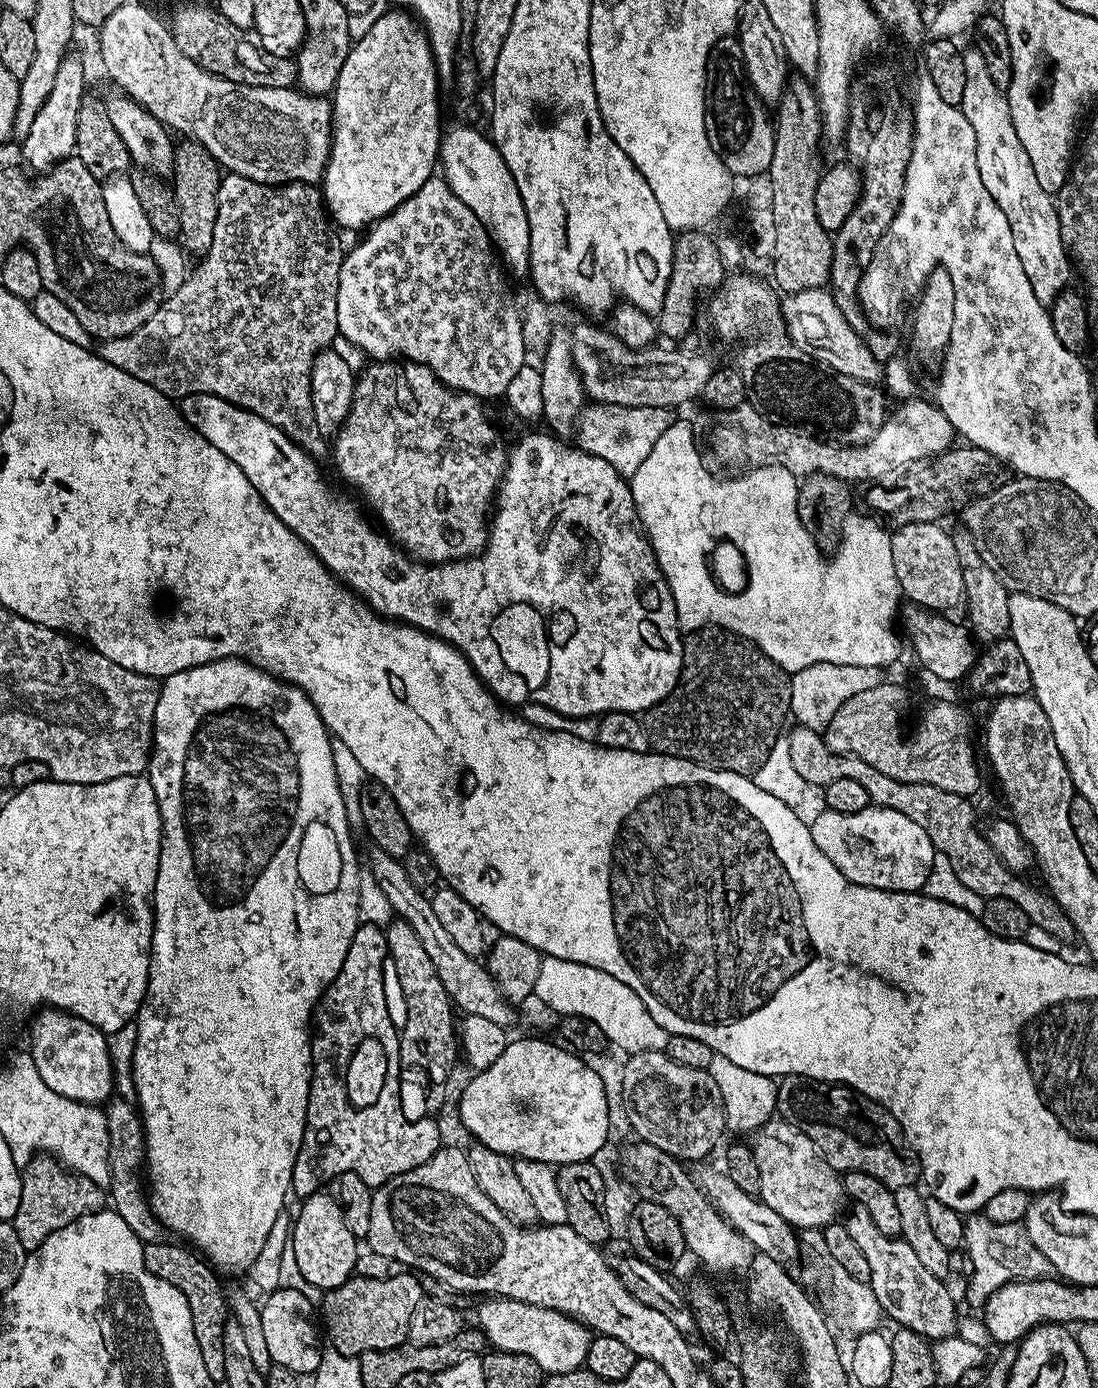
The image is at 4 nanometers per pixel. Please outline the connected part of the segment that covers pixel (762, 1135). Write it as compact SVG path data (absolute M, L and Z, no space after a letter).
M771 1118L754 1132L756 1141L751 1141L752 1160L758 1164L758 1196L764 1201L774 1214L782 1214L786 1223L791 1224L793 1229L817 1228L823 1230L837 1219L840 1207L846 1204L844 1194L844 1181L841 1173L834 1171L829 1164L820 1156L820 1151L794 1126L790 1126L785 1120Z

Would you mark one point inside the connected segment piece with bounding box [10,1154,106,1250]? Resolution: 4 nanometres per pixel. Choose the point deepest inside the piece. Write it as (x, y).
(52, 1197)

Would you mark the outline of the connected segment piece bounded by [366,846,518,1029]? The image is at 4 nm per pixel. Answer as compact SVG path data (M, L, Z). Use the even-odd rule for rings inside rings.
M372 846L369 849L367 871L374 874L374 882L378 882L378 887L386 894L393 913L399 919L410 922L414 934L418 934L418 939L422 942L430 962L434 962L434 970L438 970L438 978L442 978L442 986L452 999L453 1005L459 1011L461 1008L464 1016L478 1014L481 1018L496 1022L505 1029L512 1023L517 1023L517 1009L500 995L487 967L479 959L467 956L454 942L454 938L450 938L441 920L434 914L431 899L418 886L414 886L414 882L410 882L403 863L397 857L383 852L381 848Z

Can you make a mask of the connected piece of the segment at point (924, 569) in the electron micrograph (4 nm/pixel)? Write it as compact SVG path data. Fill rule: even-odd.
M939 523L900 524L897 532L891 533L892 553L894 554L894 574L898 574L900 590L905 601L917 608L930 608L934 612L943 613L944 608L952 608L961 603L964 595L964 571L958 558L958 550L954 546L952 536L940 529Z

